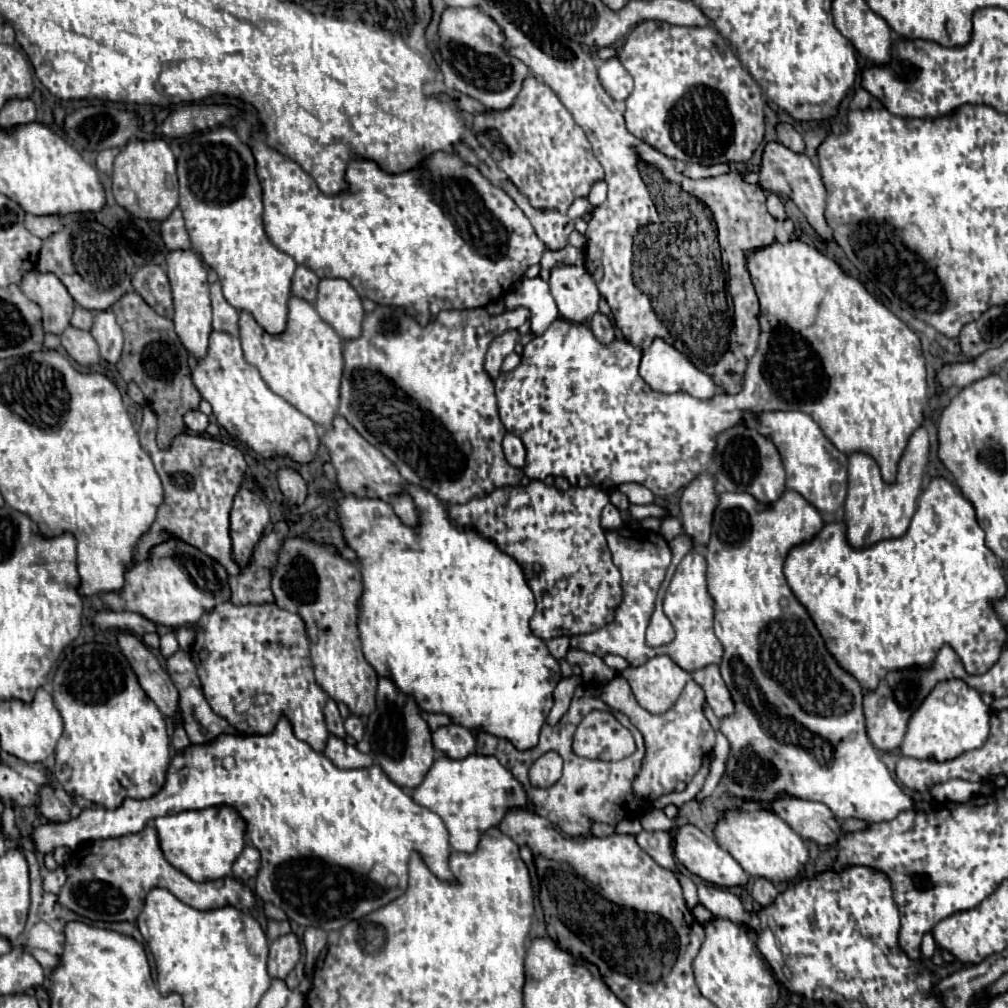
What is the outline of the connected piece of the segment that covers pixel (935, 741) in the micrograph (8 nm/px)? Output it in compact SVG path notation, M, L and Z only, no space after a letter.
M963 679L939 681L931 695L927 695L921 707L913 713L901 743L901 753L913 759L955 759L965 751L983 747L989 737L989 721L991 709L981 701L979 691L969 687Z

